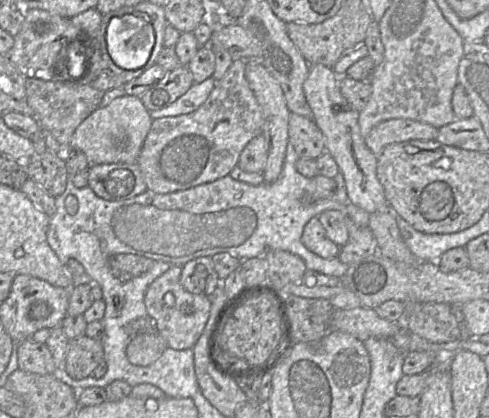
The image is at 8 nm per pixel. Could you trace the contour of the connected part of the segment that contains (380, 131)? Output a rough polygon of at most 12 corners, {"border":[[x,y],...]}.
{"border":[[390,119],[364,137],[378,155],[386,146],[435,140],[438,128],[411,119]]}

